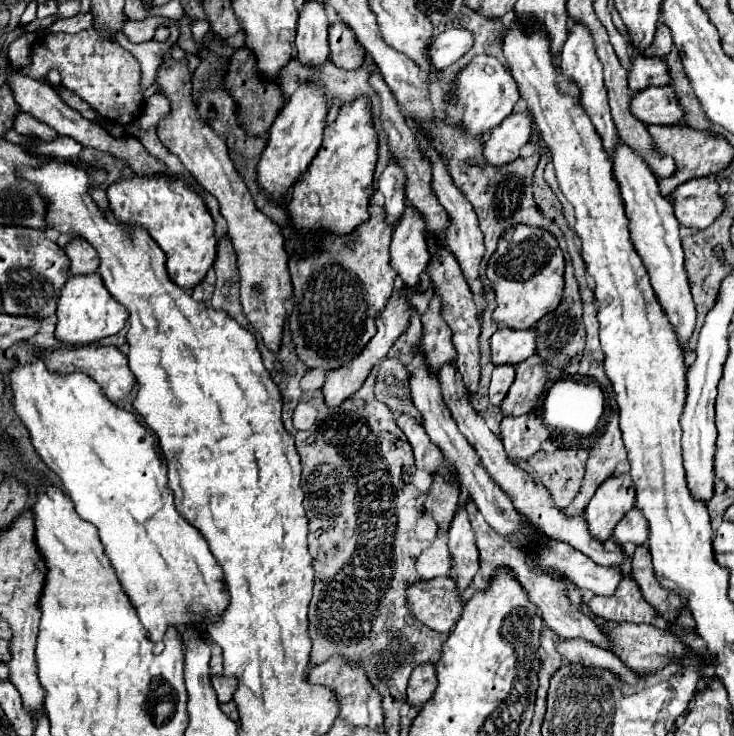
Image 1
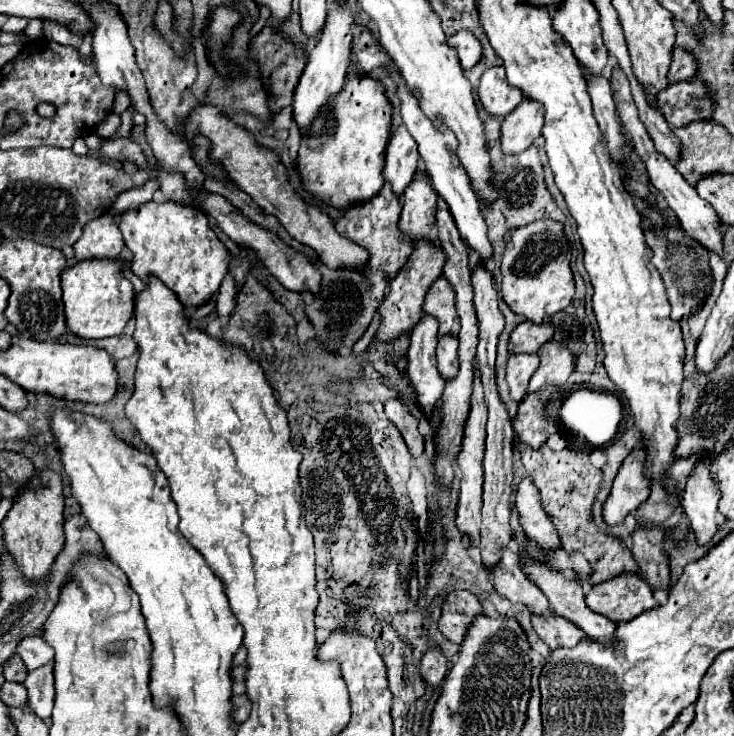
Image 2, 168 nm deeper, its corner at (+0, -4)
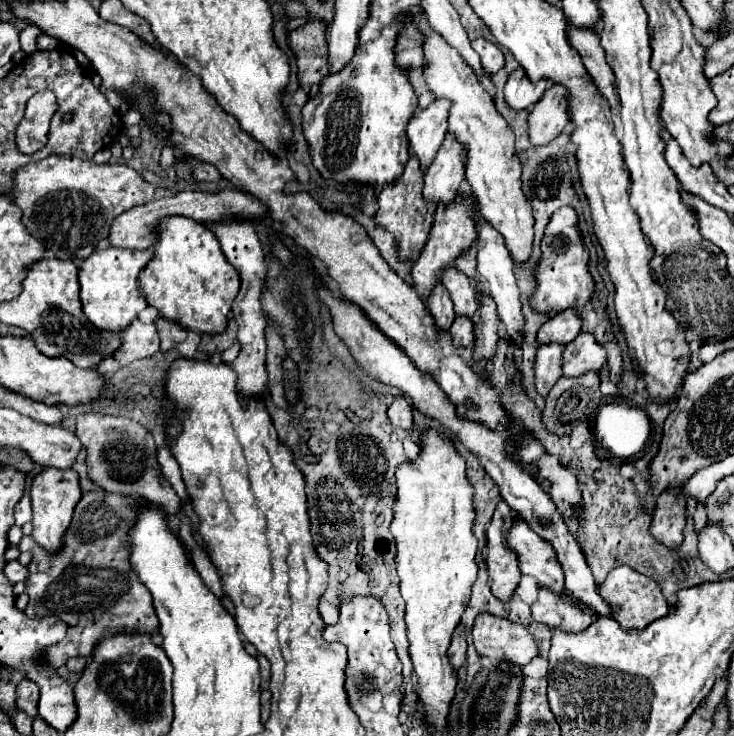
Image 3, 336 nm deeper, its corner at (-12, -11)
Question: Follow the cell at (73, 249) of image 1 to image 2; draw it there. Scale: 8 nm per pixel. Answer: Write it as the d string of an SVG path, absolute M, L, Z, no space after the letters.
M114 212L102 214L84 226L82 238L74 244L76 260L118 258L124 250L124 238Z

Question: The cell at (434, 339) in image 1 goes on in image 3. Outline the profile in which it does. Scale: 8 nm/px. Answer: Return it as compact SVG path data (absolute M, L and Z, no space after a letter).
M450 267L448 271L442 273L442 283L450 293L456 315L474 317L474 313L478 309L478 303L474 301L474 295L476 295L474 291L476 289L472 287L472 281L462 271Z

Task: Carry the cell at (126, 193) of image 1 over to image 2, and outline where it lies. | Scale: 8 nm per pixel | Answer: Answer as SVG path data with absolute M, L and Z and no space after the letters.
M146 202L120 216L120 230L132 252L130 270L144 282L150 276L160 278L186 308L202 306L218 292L230 258L200 210L176 202Z

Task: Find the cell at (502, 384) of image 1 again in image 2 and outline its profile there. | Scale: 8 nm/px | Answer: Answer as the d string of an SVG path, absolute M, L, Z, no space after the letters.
M512 354L506 368L506 380L510 386L510 394L514 400L522 400L526 396L528 380L532 378L532 372L536 372L540 364L538 354Z

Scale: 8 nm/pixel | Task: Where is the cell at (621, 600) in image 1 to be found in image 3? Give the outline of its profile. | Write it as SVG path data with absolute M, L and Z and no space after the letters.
M620 565L616 567L608 579L602 583L602 587L598 589L600 597L612 607L612 617L620 623L620 627L624 629L644 629L648 627L652 621L668 615L668 603L660 593L660 587L654 579L640 575L638 571Z

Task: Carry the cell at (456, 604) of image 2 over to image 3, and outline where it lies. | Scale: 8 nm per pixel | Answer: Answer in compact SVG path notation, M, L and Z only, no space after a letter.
M492 613L476 615L472 641L476 651L494 665L510 661L518 667L526 667L538 655L534 637L522 625Z

